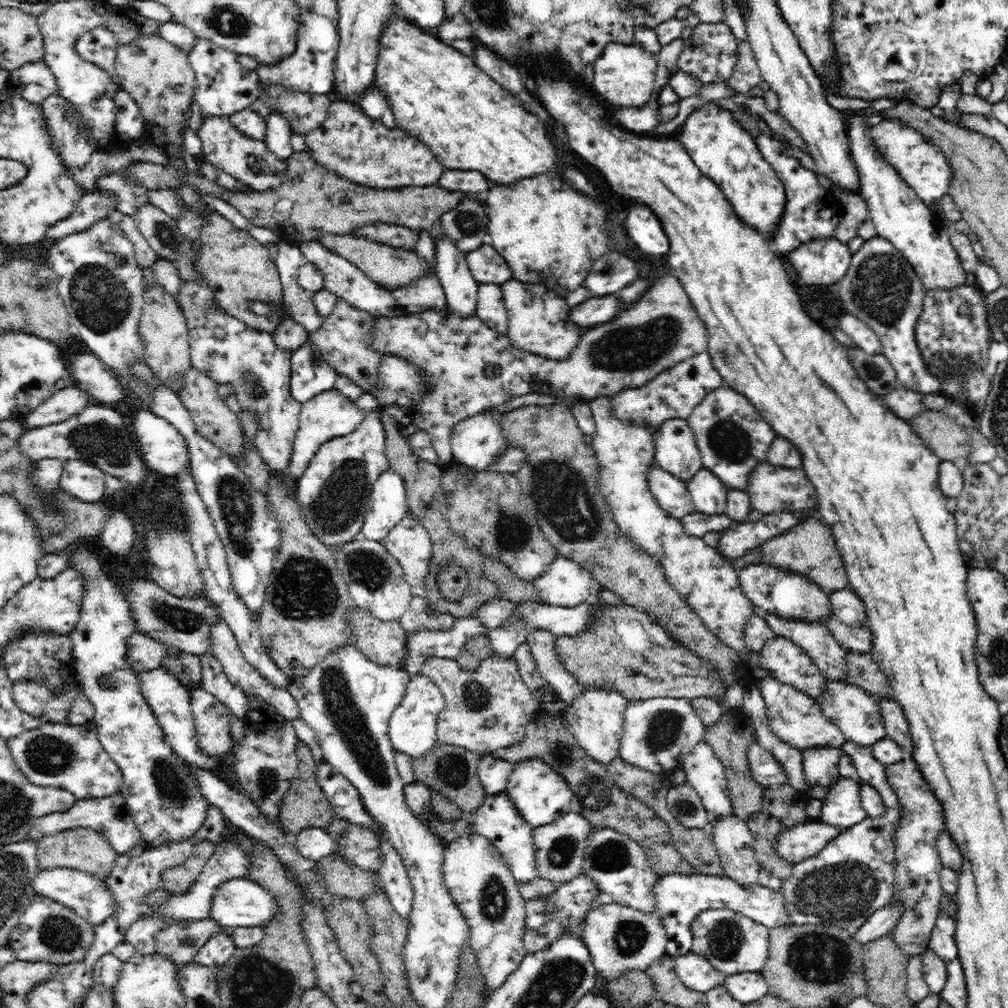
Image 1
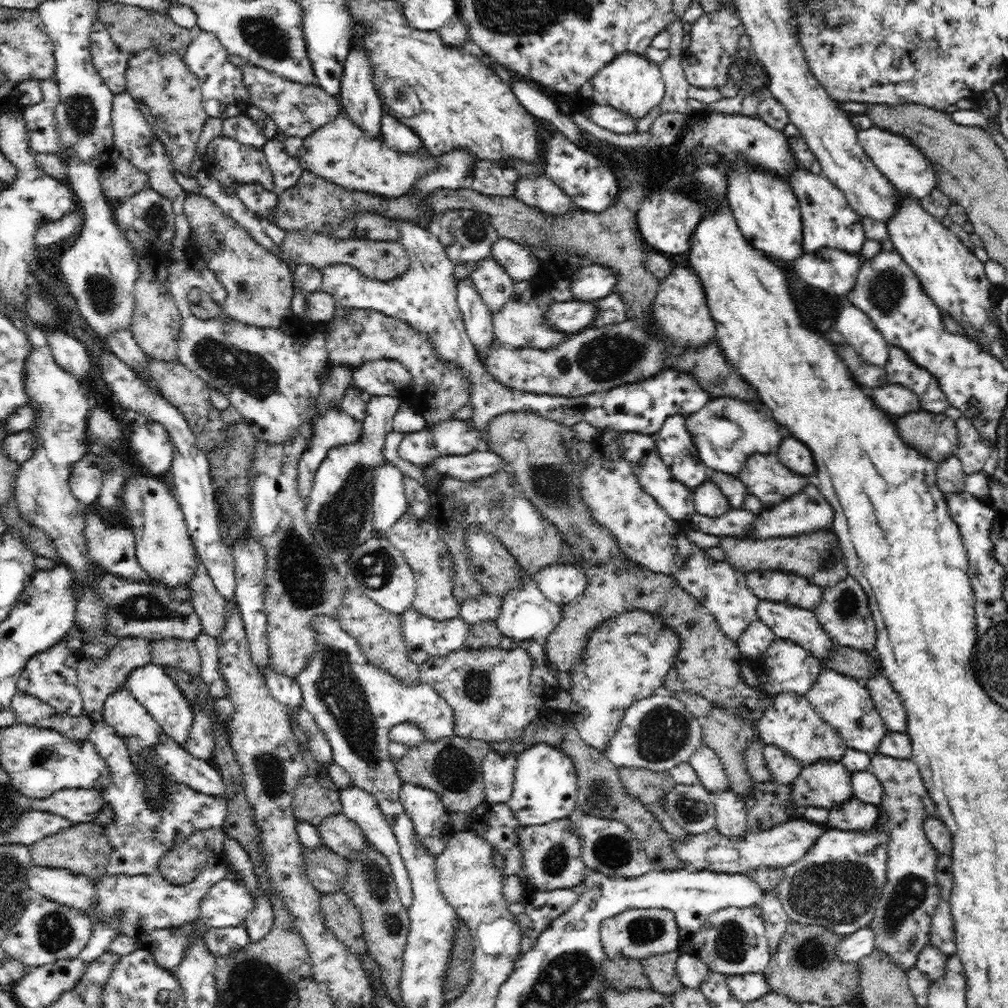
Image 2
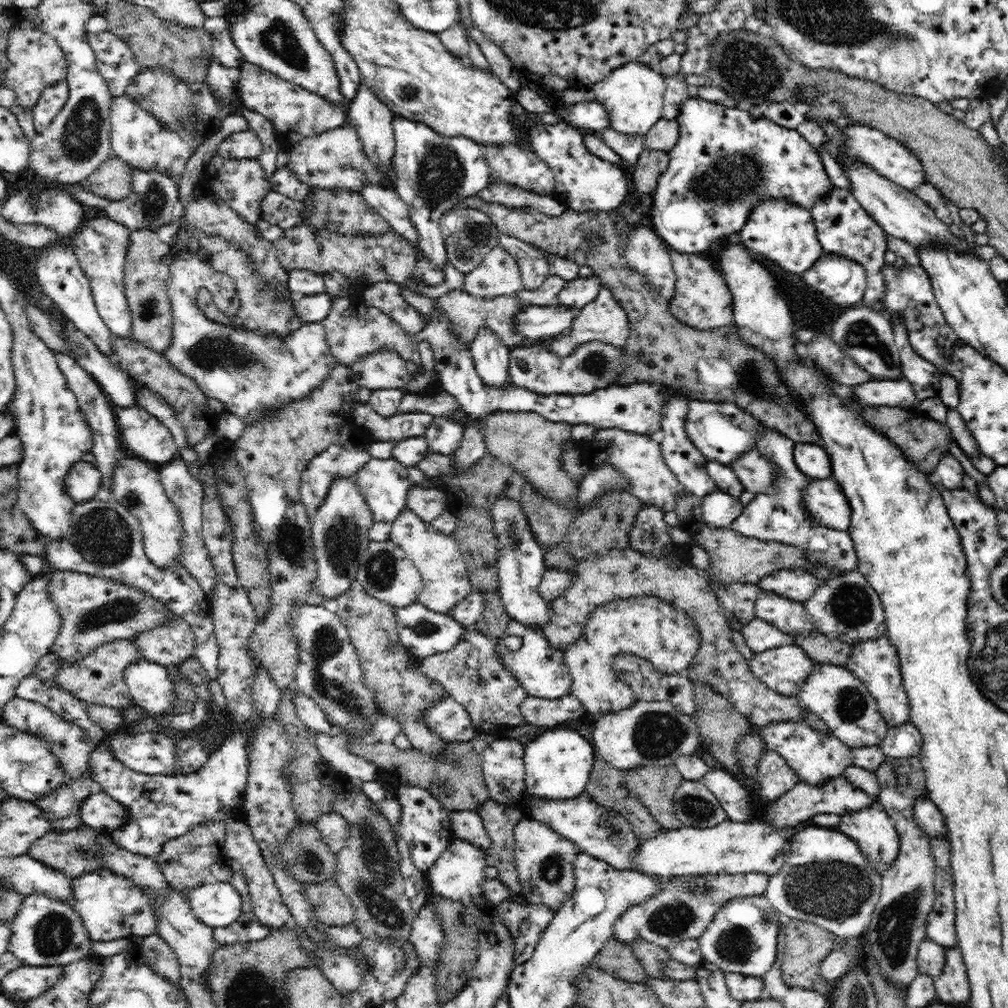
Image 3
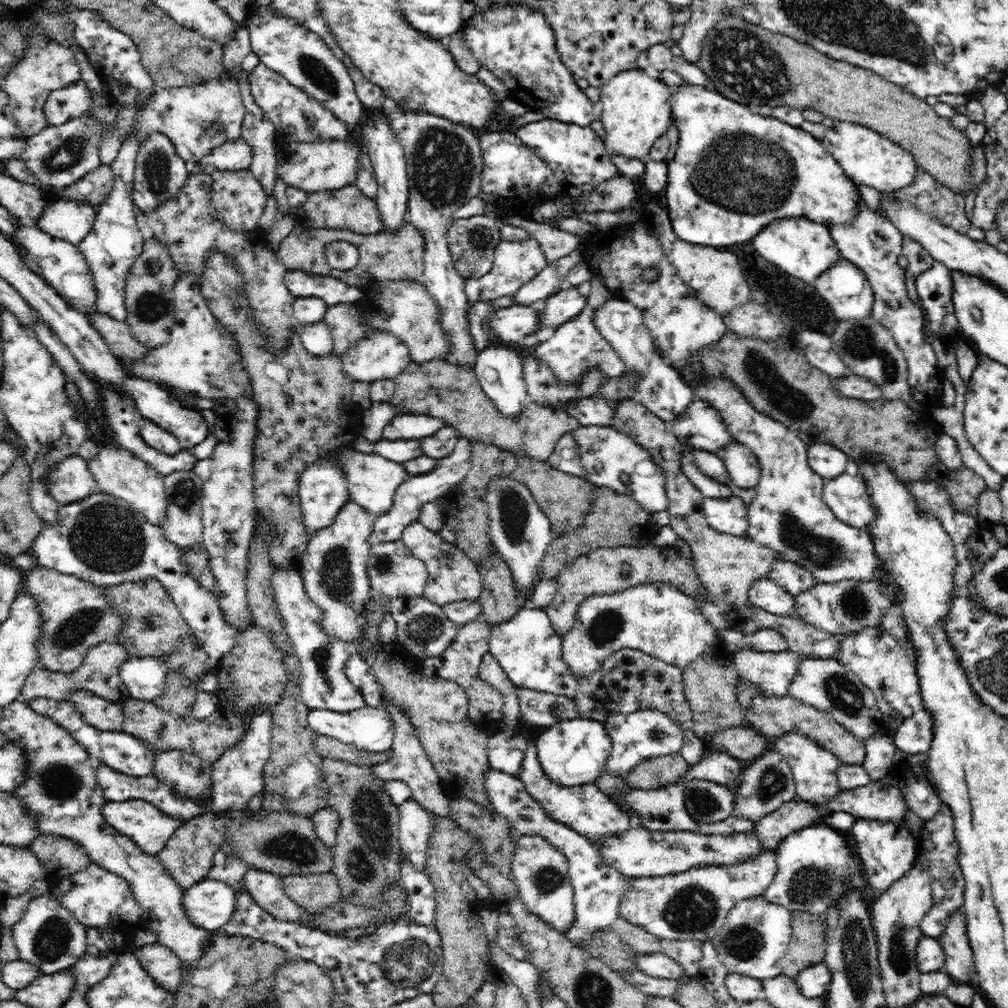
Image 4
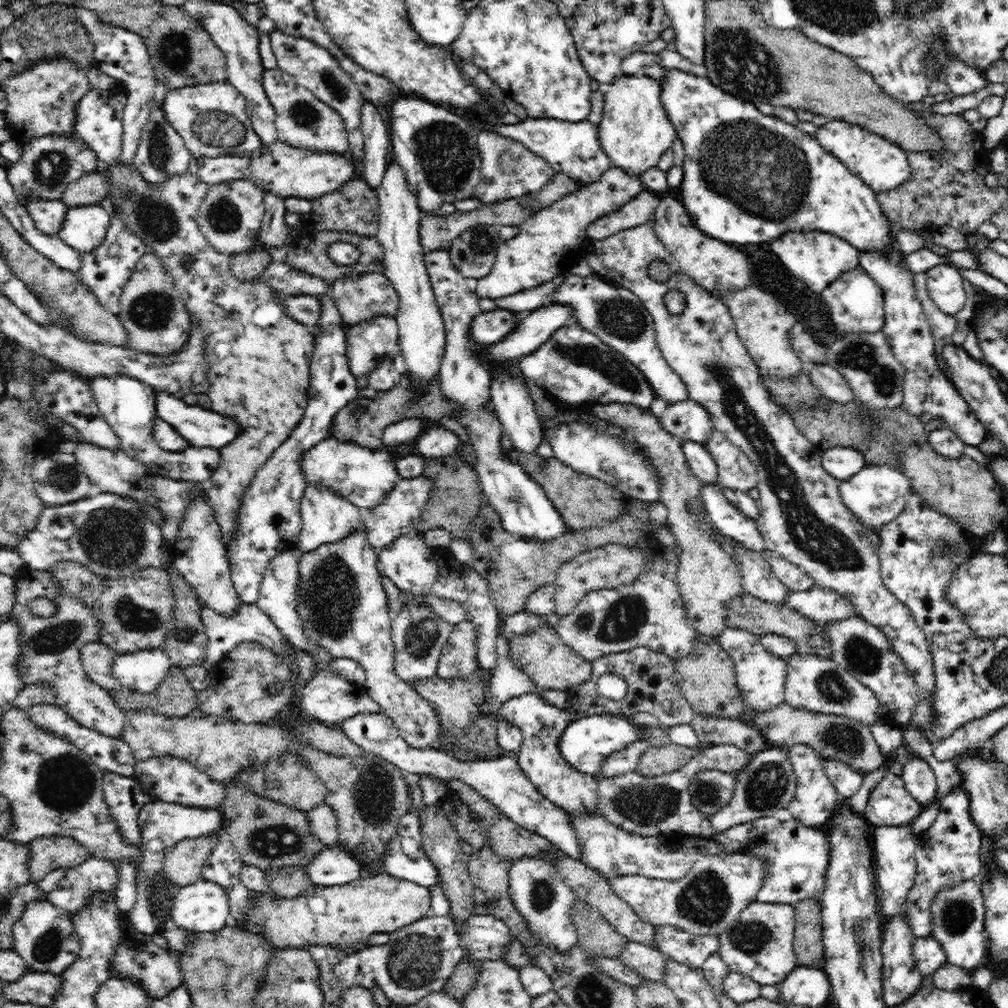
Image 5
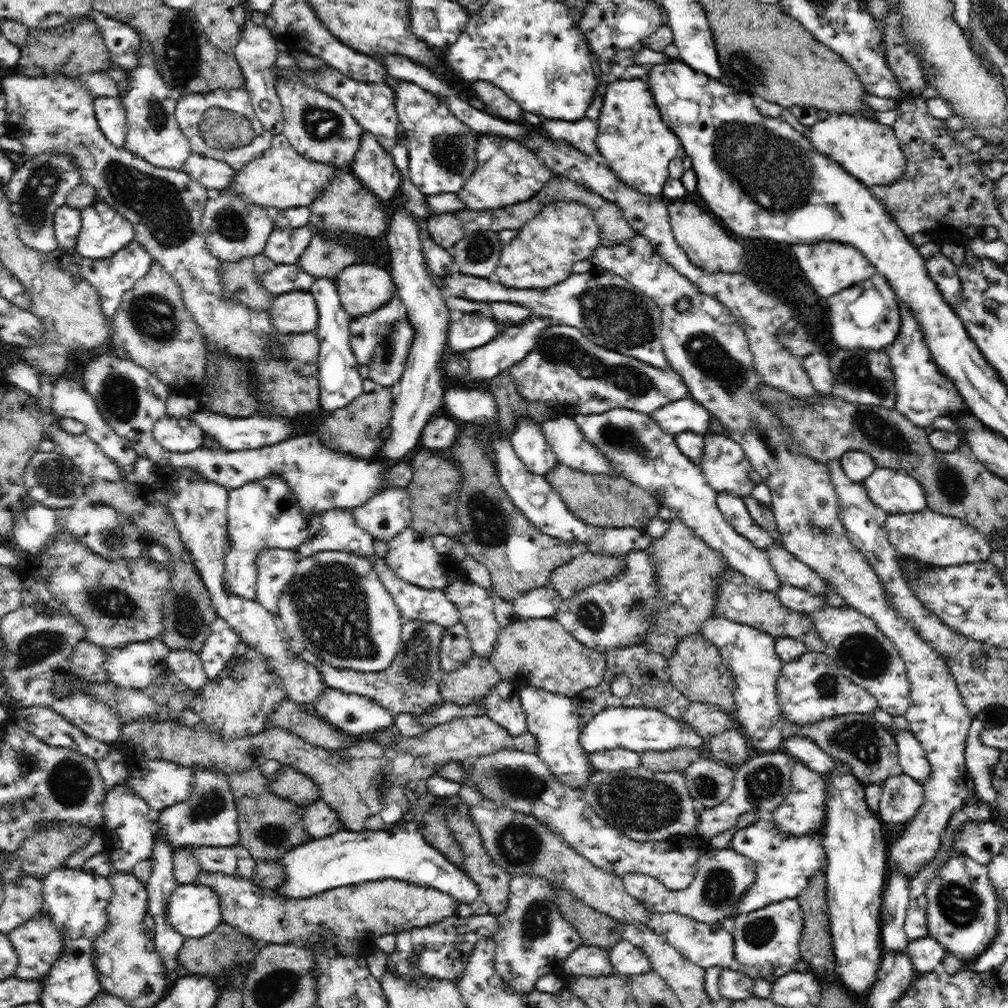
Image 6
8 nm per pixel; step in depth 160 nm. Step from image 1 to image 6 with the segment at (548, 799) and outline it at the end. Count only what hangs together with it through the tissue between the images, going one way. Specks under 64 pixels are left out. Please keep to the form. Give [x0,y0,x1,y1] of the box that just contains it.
[581,707,704,754]

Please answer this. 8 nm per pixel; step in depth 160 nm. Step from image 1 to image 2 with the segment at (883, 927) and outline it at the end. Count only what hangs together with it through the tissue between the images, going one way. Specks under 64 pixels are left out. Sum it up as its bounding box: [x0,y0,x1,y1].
[834,925,875,965]

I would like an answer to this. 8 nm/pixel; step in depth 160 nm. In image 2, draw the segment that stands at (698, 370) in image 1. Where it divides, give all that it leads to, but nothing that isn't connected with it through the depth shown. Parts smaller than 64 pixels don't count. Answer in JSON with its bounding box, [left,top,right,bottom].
[321,219,711,435]

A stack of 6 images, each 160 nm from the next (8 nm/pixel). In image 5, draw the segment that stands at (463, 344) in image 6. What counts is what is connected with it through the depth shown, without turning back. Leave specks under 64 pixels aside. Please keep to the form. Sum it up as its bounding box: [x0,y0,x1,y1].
[469,309,518,346]

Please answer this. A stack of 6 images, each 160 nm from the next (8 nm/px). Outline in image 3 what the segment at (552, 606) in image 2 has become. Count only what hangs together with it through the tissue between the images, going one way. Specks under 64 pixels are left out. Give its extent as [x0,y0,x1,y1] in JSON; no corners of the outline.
[490,497,550,626]

